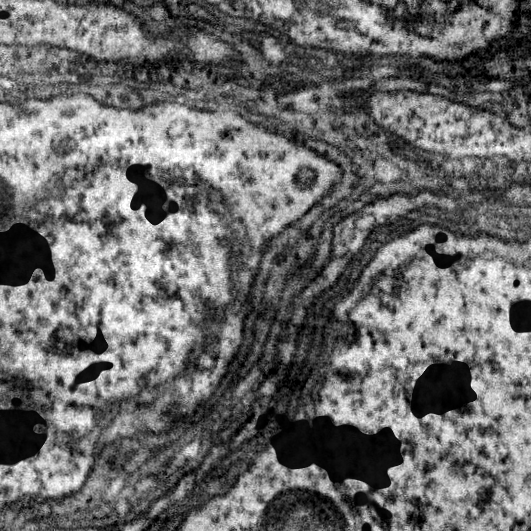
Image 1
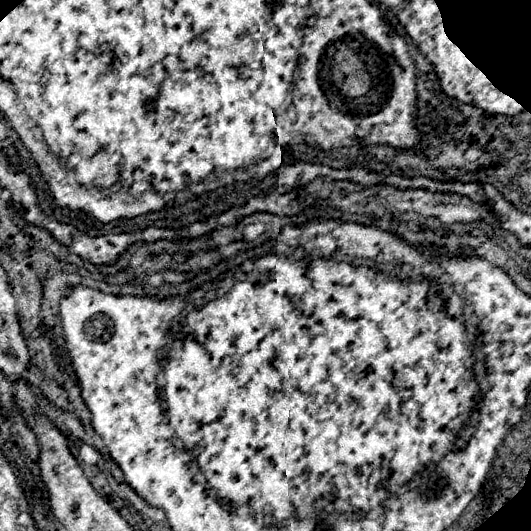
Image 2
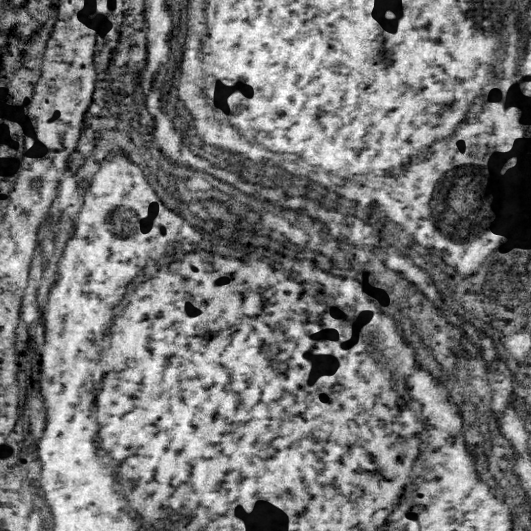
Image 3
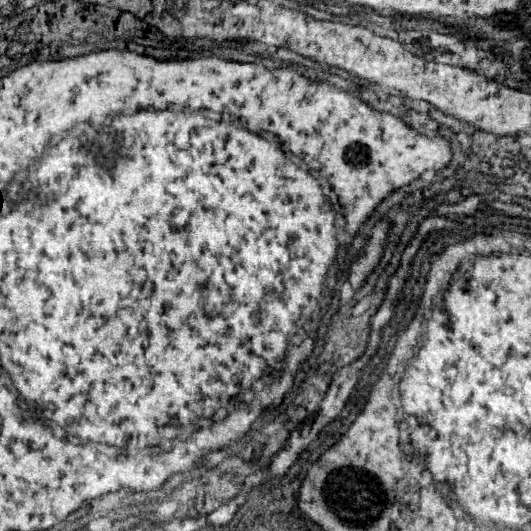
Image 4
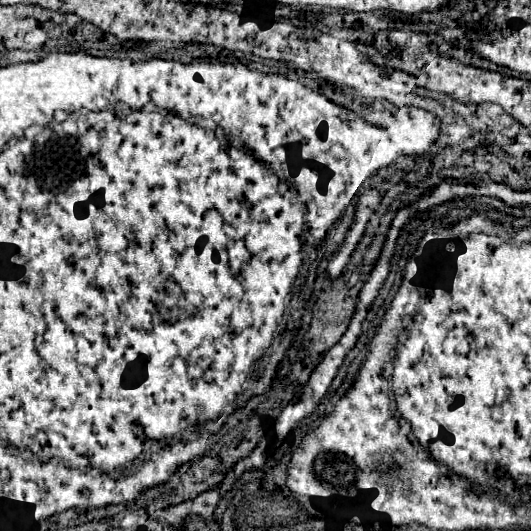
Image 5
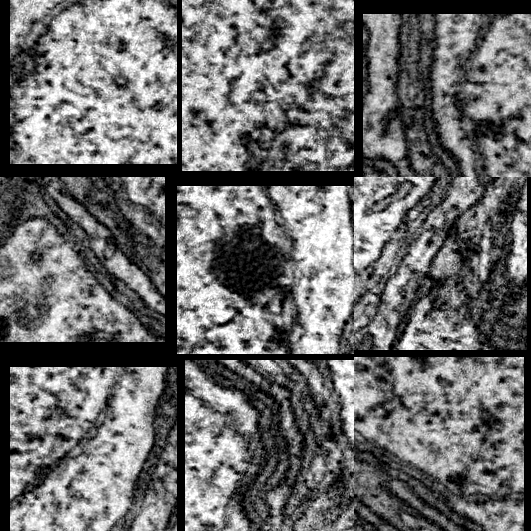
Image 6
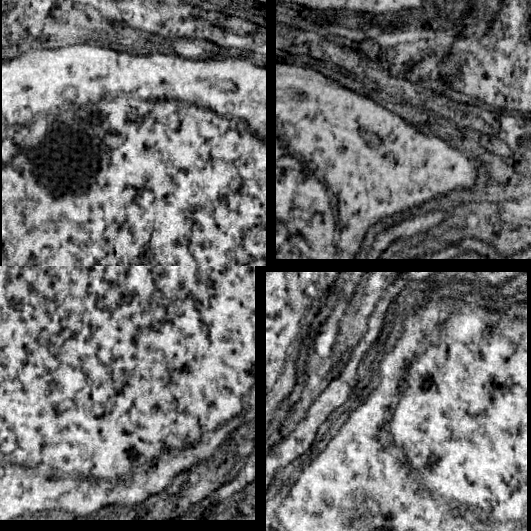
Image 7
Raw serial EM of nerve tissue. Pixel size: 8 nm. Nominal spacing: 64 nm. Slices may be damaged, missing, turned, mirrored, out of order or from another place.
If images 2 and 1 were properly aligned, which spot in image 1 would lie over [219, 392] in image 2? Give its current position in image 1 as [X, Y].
[175, 224]

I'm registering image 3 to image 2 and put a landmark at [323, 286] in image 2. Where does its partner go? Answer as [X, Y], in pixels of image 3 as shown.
[311, 346]

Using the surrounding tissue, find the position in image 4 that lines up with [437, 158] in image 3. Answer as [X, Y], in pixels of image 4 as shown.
[401, 475]

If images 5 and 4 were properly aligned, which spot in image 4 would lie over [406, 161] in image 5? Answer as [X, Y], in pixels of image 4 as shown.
[433, 184]

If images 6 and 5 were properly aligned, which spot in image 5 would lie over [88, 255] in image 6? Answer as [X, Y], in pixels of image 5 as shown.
[322, 418]

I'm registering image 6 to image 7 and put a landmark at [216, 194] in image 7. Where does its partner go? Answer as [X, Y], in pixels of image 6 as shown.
[24, 408]

